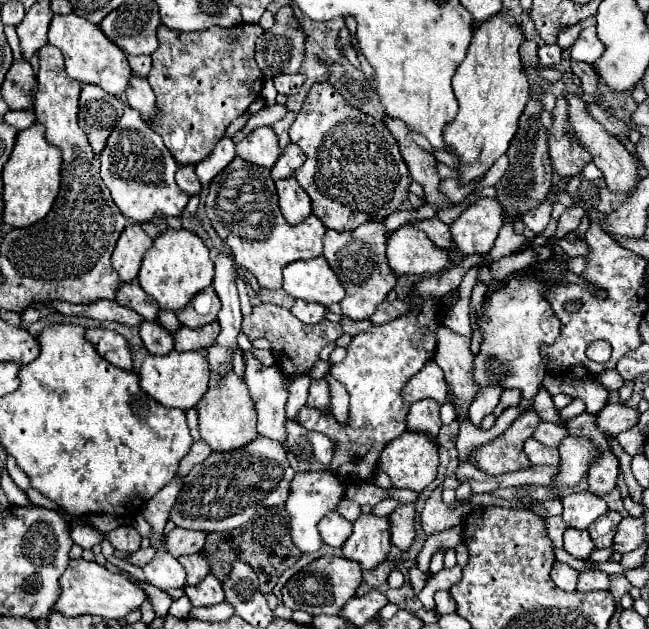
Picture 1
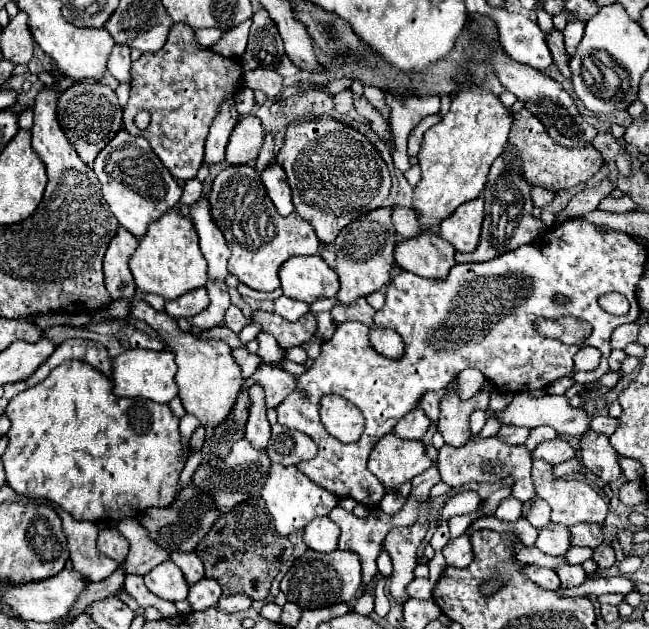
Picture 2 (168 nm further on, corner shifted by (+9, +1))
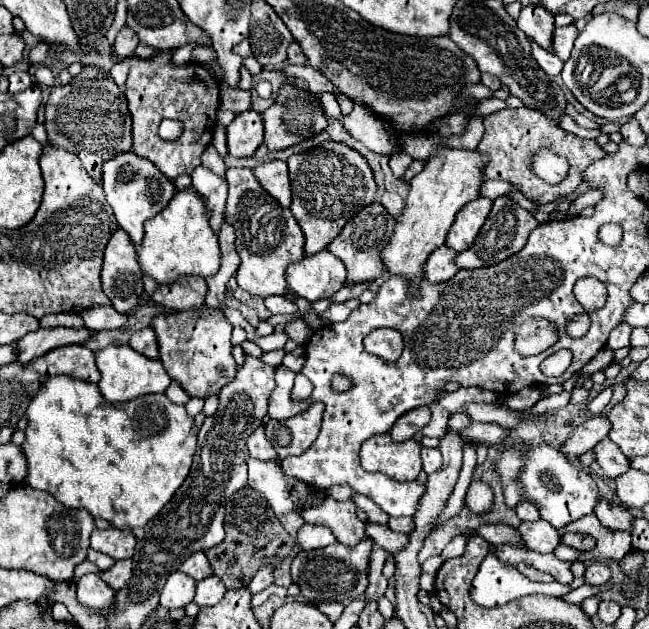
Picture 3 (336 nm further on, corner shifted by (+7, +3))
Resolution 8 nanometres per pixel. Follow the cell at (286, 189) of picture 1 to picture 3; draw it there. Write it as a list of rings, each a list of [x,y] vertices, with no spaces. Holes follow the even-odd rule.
[[[267,161],[253,169],[257,181],[263,185],[265,191],[269,191],[281,207],[291,205],[291,185],[289,185],[289,173],[285,161]]]

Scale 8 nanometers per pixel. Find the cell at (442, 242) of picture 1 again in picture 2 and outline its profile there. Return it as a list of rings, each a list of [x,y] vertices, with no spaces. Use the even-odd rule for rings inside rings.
[[[391,205],[393,209],[393,225],[395,225],[395,231],[401,239],[409,239],[409,237],[415,237],[417,231],[419,231],[419,223],[417,223],[417,217],[415,217],[415,211],[409,209],[409,207],[401,207],[401,205]]]

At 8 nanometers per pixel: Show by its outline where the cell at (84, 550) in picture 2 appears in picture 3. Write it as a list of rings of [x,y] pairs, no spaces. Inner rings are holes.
[[[87,549],[87,559],[89,559],[91,563],[95,563],[95,565],[97,565],[101,571],[111,569],[111,565],[115,563],[115,559],[113,559],[113,557],[103,555],[103,553],[97,553],[95,549]]]

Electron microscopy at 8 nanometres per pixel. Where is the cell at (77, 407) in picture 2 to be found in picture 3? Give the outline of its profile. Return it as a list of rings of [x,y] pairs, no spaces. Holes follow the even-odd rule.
[[[55,375],[41,385],[41,389],[33,397],[31,405],[27,407],[27,419],[29,419],[29,423],[27,423],[27,429],[25,429],[25,443],[21,445],[21,451],[27,459],[27,477],[25,477],[23,483],[33,487],[33,489],[41,489],[41,491],[51,493],[59,503],[63,503],[69,509],[87,509],[93,517],[105,519],[105,521],[113,523],[117,529],[141,527],[151,517],[155,517],[169,503],[169,499],[175,495],[175,491],[181,487],[181,483],[189,475],[191,461],[193,461],[193,455],[195,455],[195,449],[197,449],[197,433],[195,433],[193,419],[187,415],[185,407],[171,403],[165,395],[149,395],[149,397],[133,399],[129,403],[113,405],[113,403],[105,403],[105,399],[103,399],[103,395],[101,395],[101,391],[95,383],[81,381],[81,379],[75,379],[75,377],[69,377],[69,375]]]

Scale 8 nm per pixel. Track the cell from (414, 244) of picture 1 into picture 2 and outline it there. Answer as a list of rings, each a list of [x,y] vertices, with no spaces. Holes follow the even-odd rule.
[[[435,233],[397,243],[395,261],[401,269],[425,279],[445,279],[455,265],[455,249]]]

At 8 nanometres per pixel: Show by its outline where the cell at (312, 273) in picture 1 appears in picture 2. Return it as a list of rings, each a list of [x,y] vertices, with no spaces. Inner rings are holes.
[[[321,255],[287,259],[279,269],[279,279],[285,297],[299,299],[307,305],[323,297],[335,297],[339,291],[339,277]]]

